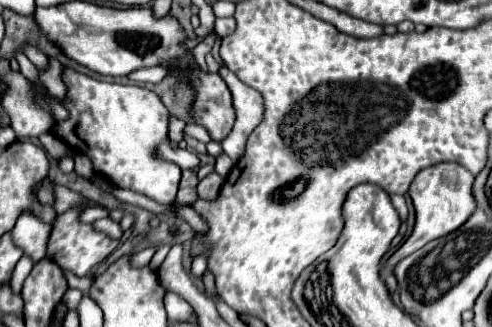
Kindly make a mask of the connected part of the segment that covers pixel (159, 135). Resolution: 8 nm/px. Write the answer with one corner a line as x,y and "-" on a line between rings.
65,68
61,78
67,86
67,94
57,98
57,102
69,110
67,120
57,120
49,102
53,96
45,88
39,88
39,84
31,84
33,102
51,116
49,132
75,152
85,154
93,162
95,172
113,180
115,186
139,192
159,204
173,204
181,170
177,164
157,154
159,144
167,140
169,118
169,110
161,98
147,88
99,82
73,68

